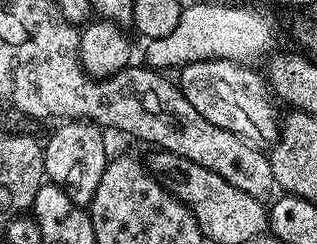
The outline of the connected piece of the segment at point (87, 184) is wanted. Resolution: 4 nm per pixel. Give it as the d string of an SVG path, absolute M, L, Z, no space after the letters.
M68 119L60 123L44 143L44 168L48 181L63 187L76 206L88 207L106 171L109 152L103 140L104 131L97 123L85 119Z

